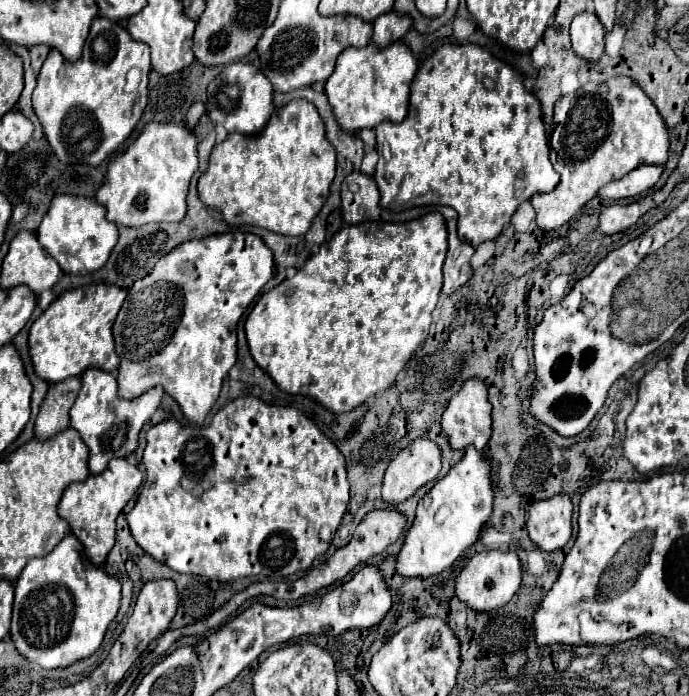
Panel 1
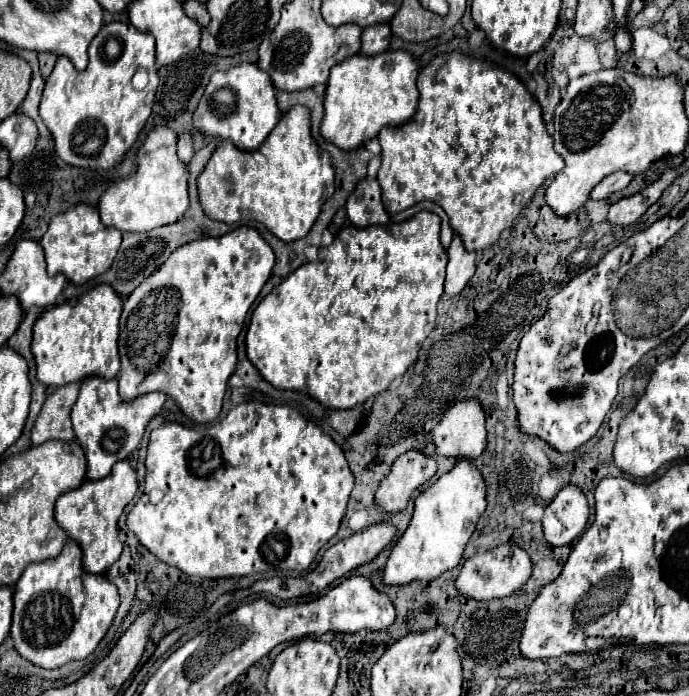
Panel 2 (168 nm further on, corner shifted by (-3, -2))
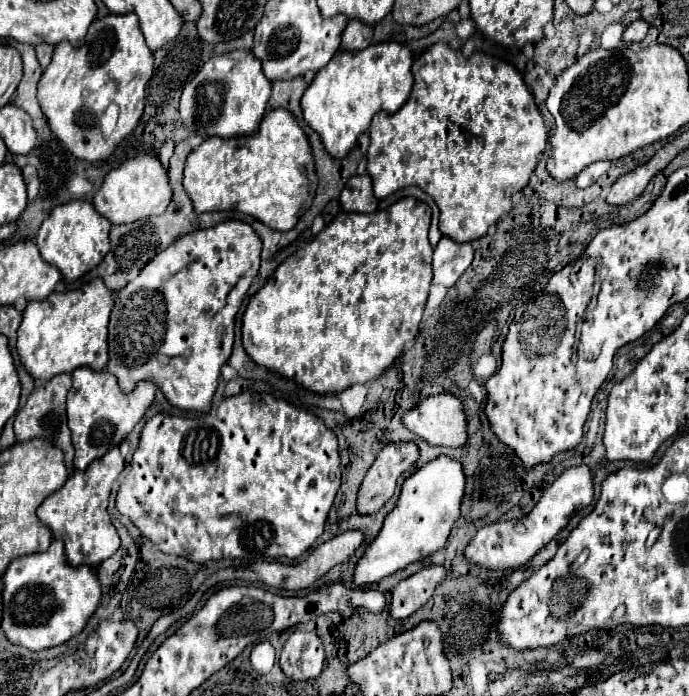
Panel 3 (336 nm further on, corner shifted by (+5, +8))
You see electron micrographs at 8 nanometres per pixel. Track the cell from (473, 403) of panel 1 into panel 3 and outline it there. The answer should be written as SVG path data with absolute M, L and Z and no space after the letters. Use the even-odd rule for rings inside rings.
M436 394L420 400L402 414L404 426L432 446L458 448L468 440L462 404L452 394Z

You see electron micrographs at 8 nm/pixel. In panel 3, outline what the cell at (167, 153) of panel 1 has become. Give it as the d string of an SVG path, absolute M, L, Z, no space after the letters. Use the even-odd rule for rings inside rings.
M142 152L126 162L122 162L118 168L114 168L102 188L94 196L94 208L98 214L108 218L112 224L128 224L136 222L140 218L148 216L160 216L168 208L172 200L172 188L168 184L168 174L166 168L160 164L156 154Z

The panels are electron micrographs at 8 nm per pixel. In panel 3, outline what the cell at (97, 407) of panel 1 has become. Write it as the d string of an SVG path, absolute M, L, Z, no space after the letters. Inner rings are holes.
M86 366L74 370L72 378L74 382L68 392L68 426L72 430L72 446L76 450L74 464L78 470L84 470L92 460L104 456L132 432L154 402L156 384L144 380L138 382L132 392L124 394L110 372L96 372L88 370Z

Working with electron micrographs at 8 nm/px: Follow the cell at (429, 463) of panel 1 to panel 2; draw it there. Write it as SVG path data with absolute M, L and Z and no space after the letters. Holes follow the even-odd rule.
M408 450L404 452L390 468L390 474L382 480L378 492L376 492L376 504L382 506L386 512L400 512L406 508L412 492L420 488L424 482L428 482L438 472L438 464L432 456L426 456L422 450Z

